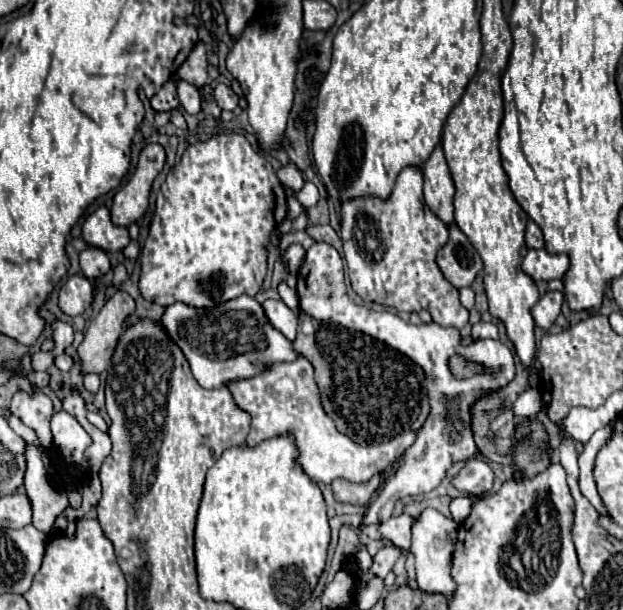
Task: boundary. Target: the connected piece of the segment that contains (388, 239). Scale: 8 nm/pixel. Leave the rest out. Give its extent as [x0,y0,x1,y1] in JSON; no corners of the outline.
[340,165,468,329]

